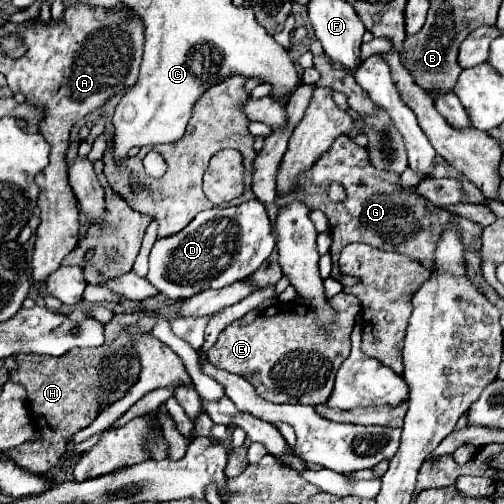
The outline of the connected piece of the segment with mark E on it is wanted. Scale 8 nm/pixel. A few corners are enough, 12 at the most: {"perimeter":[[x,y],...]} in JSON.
{"perimeter":[[359,300],[335,322],[277,302],[229,324],[211,364],[275,404],[323,404],[349,356]]}

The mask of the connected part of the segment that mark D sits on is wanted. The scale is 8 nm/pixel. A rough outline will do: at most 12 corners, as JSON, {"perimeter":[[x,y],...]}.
{"perimeter":[[265,204],[199,212],[157,238],[147,280],[191,298],[273,252]]}

